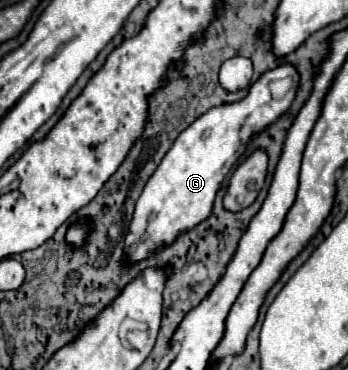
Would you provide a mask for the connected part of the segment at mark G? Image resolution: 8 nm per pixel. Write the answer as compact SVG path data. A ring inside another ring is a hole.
M281 63L275 69L265 71L255 83L249 85L247 97L233 103L221 103L197 117L173 143L165 159L145 185L135 213L129 225L129 235L125 237L127 255L131 261L141 261L157 251L161 245L175 241L175 237L211 215L213 199L235 161L245 153L247 143L253 135L261 133L273 125L281 115L285 115L295 99L299 87L299 73L293 63ZM283 77L293 77L295 85L285 99L275 101L269 93L269 83Z

